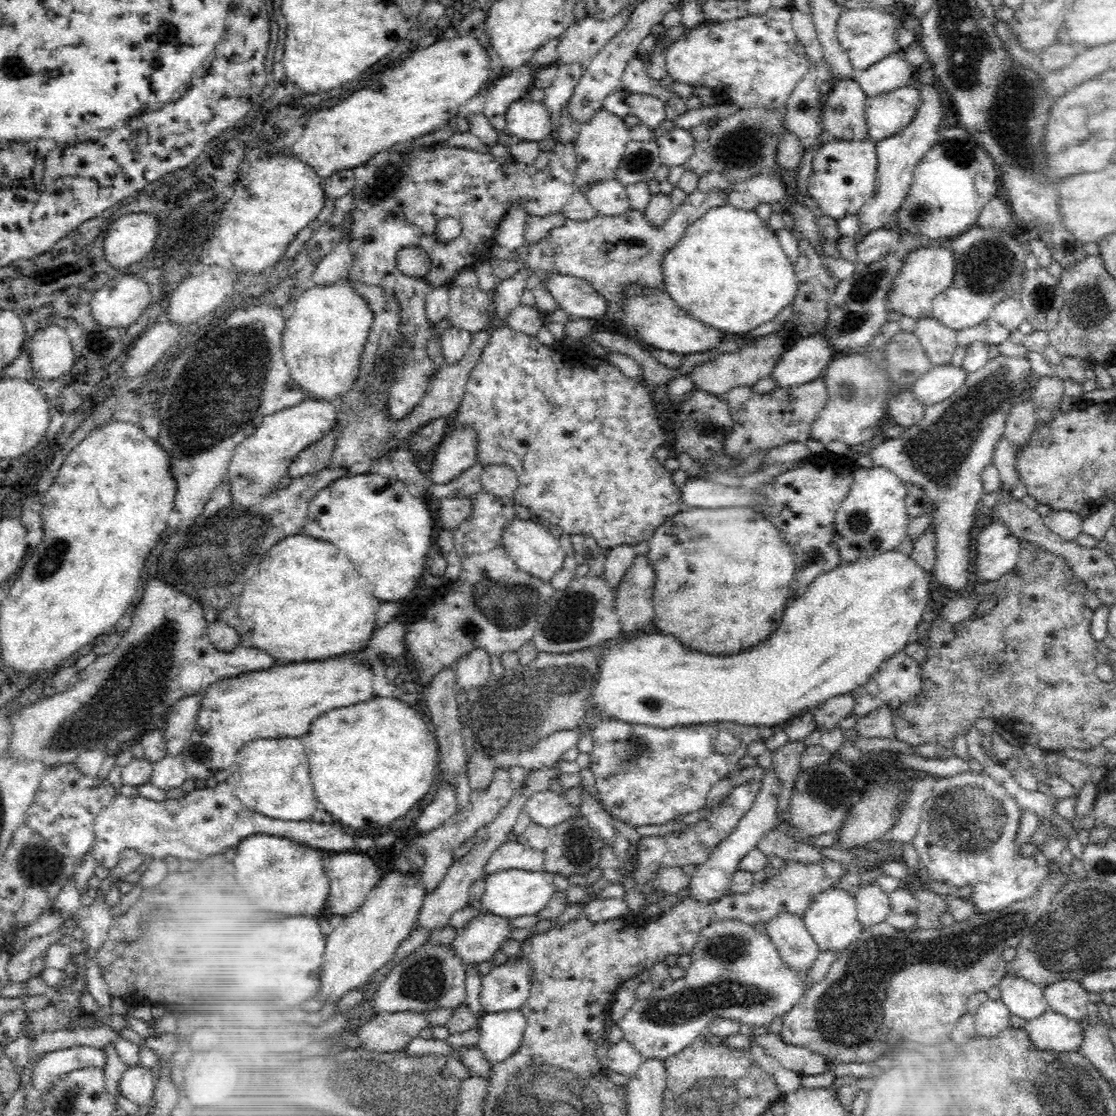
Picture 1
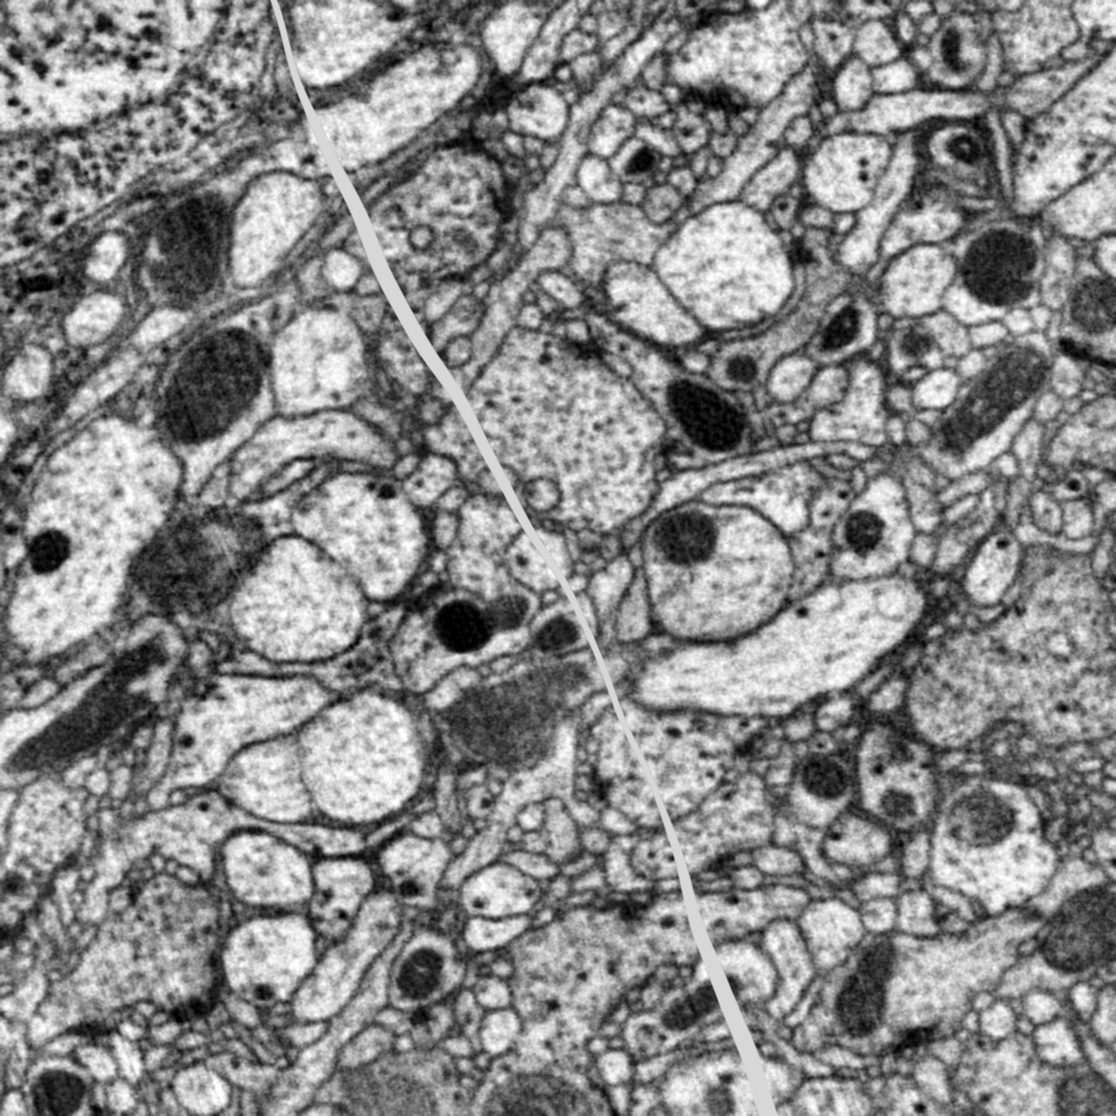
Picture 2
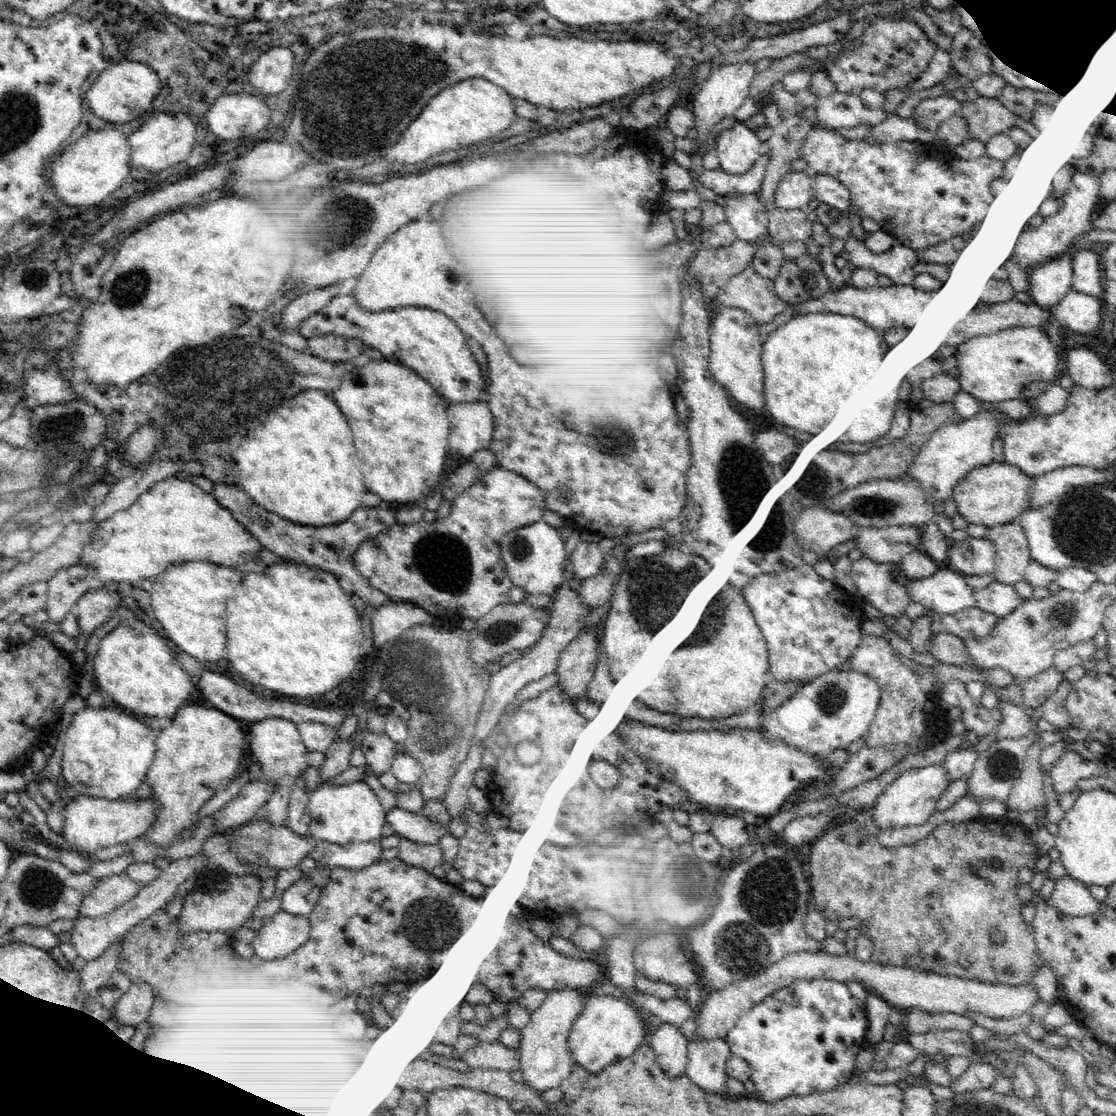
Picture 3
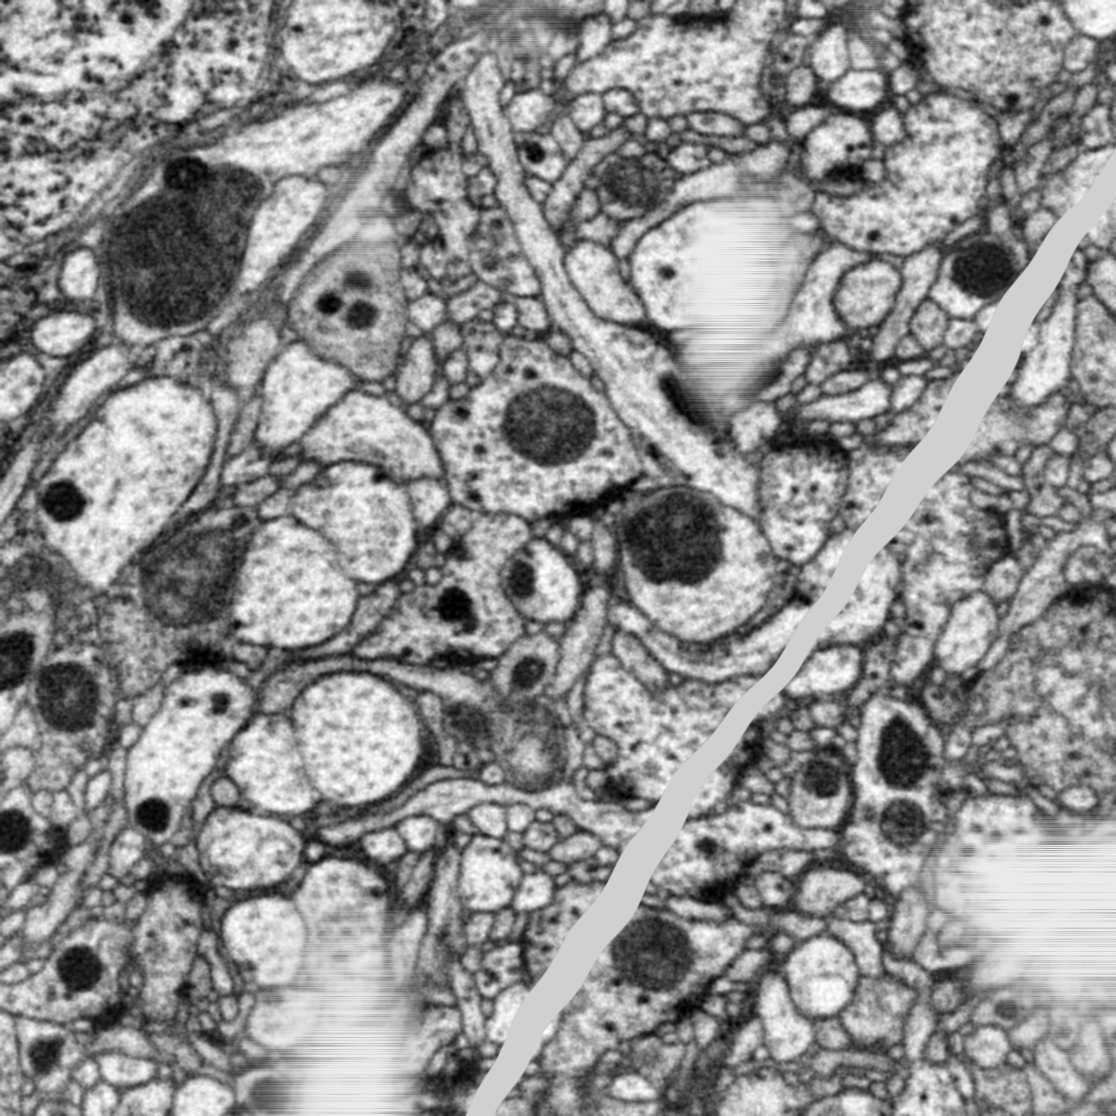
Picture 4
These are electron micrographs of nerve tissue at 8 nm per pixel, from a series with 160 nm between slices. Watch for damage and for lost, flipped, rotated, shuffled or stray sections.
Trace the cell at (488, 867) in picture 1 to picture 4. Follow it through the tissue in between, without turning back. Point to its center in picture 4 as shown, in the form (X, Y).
(578, 847)

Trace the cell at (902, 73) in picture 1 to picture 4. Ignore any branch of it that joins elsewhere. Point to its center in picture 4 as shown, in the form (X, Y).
(859, 90)

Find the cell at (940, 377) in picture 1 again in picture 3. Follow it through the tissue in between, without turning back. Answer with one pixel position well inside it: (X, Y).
(947, 594)

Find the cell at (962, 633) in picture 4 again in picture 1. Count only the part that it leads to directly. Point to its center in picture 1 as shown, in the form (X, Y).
(999, 547)

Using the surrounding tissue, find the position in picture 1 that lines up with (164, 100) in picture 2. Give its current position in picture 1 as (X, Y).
(166, 99)

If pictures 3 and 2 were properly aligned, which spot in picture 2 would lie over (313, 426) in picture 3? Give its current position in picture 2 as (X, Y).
(290, 566)

